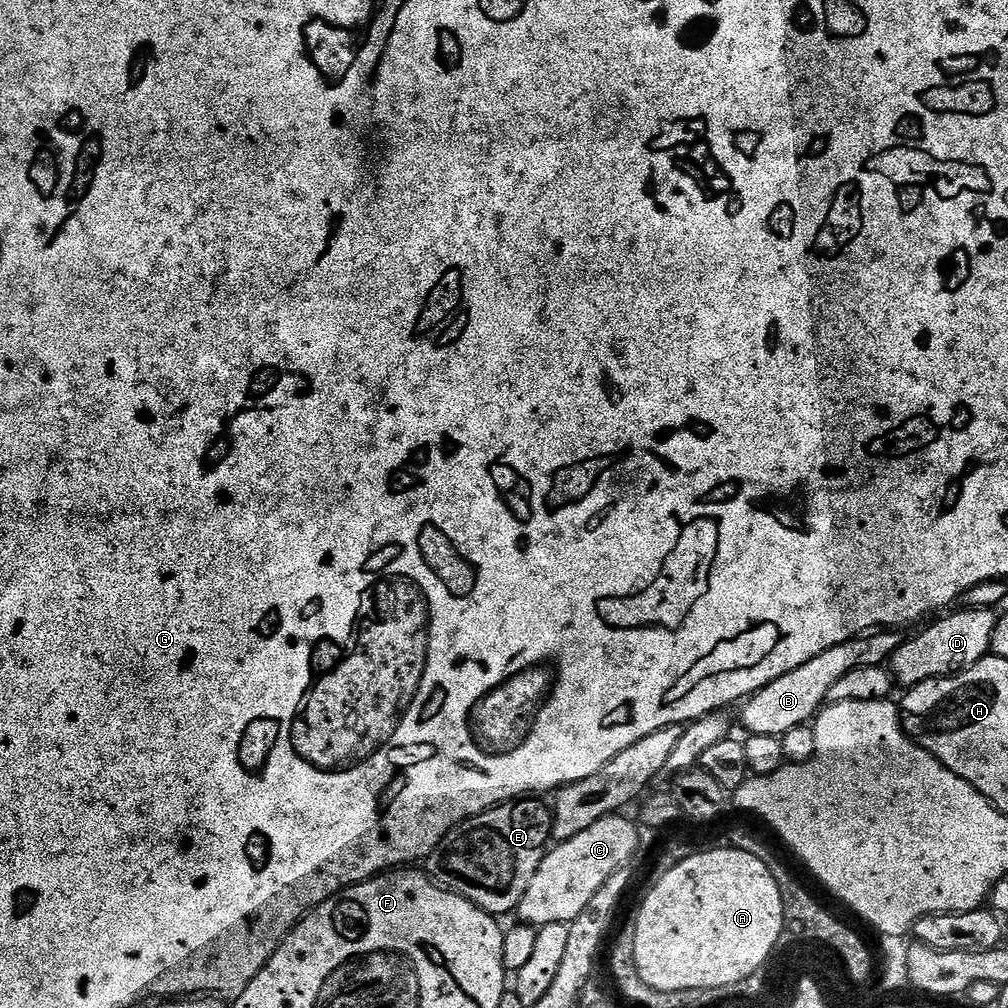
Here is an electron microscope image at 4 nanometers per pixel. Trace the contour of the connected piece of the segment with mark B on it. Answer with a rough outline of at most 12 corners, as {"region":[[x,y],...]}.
{"region":[[901,633],[830,646],[748,697],[745,733],[784,736],[825,707],[850,670],[884,666]]}

